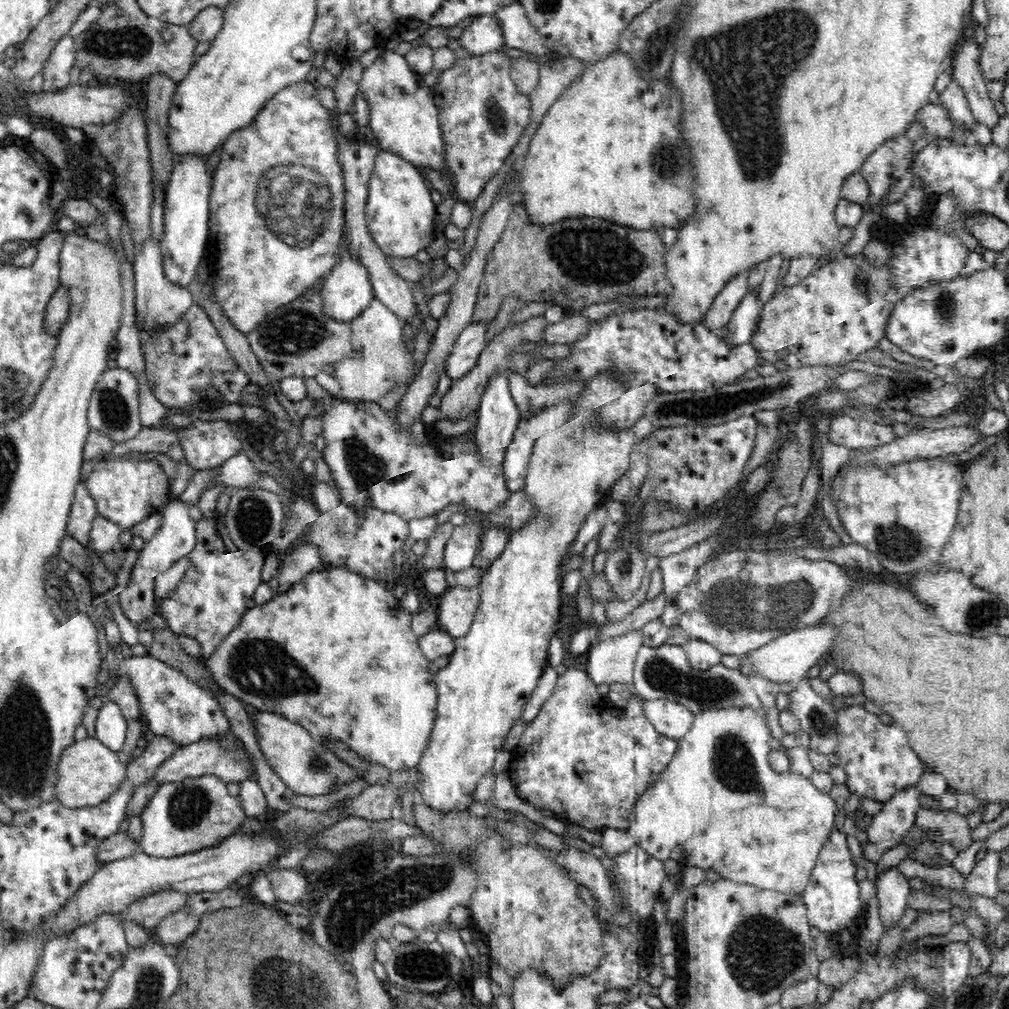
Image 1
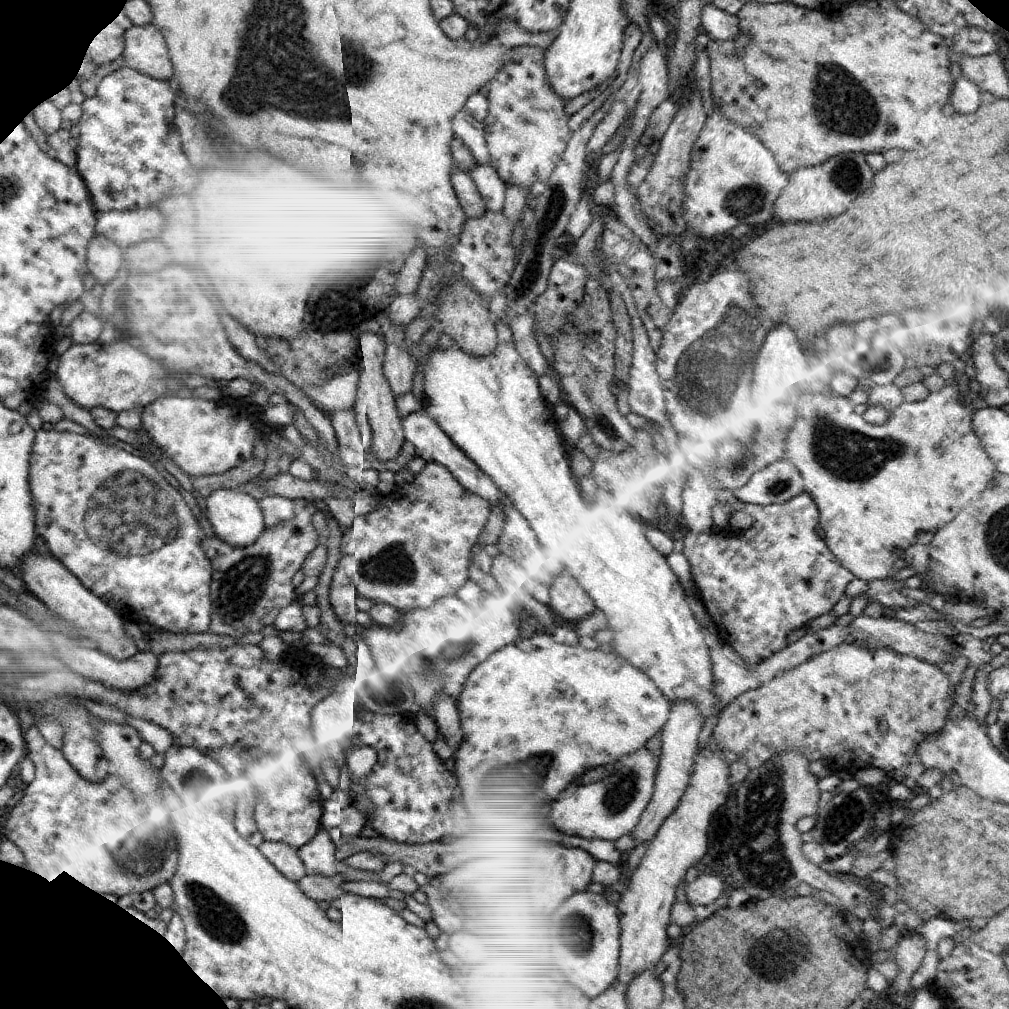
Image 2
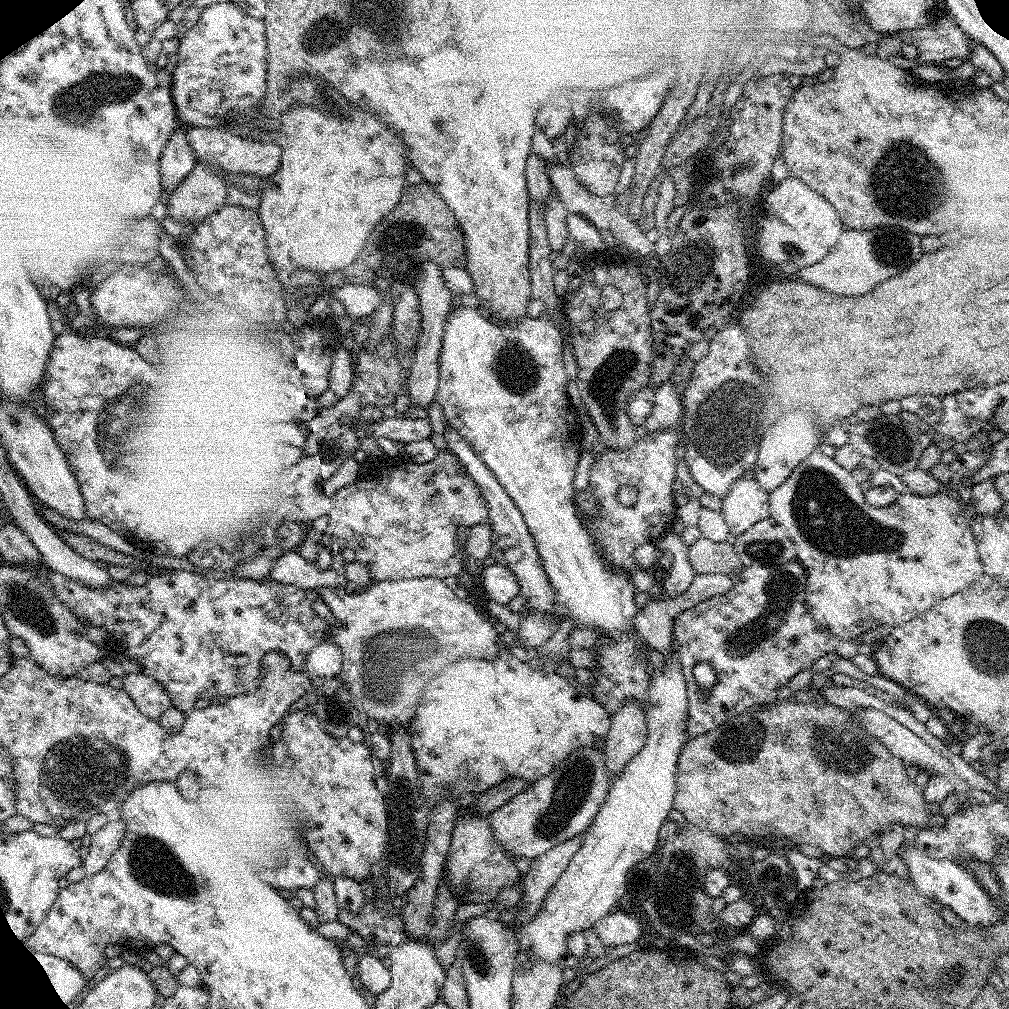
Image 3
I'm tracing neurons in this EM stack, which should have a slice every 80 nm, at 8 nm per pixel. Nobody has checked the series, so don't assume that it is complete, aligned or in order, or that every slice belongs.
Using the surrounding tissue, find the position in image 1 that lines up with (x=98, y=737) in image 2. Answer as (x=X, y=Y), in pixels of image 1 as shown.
(x=91, y=298)

